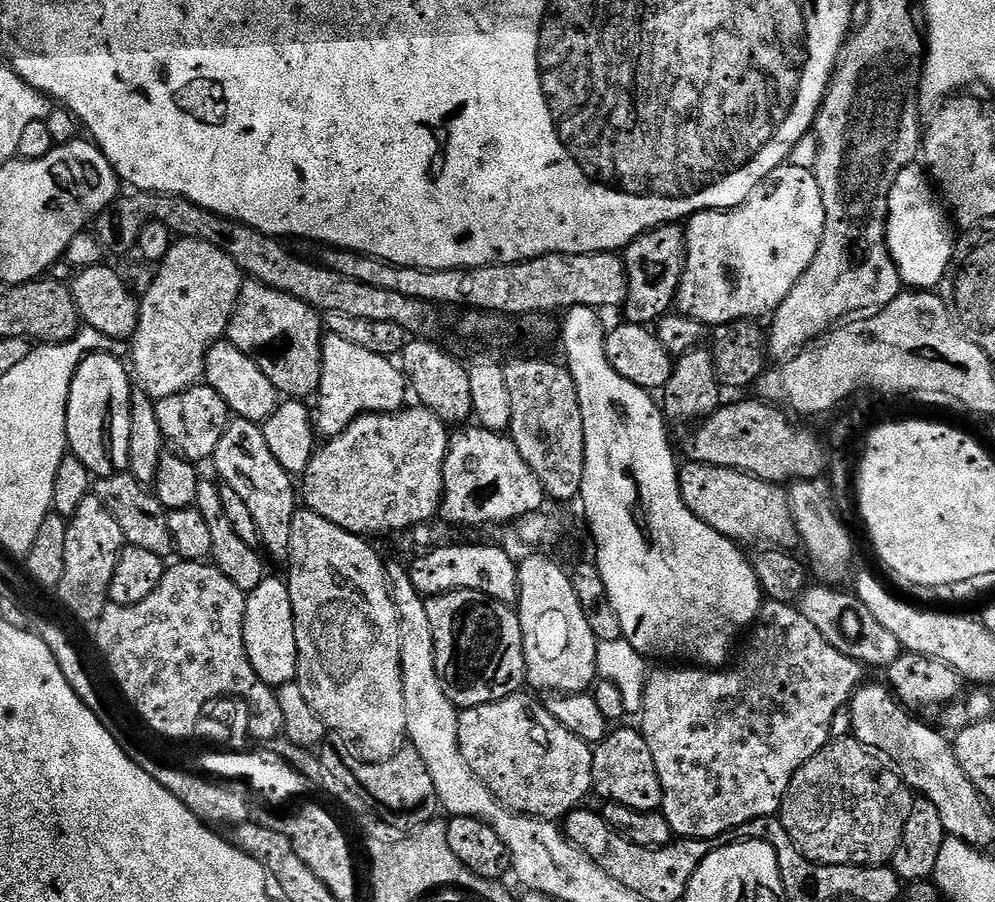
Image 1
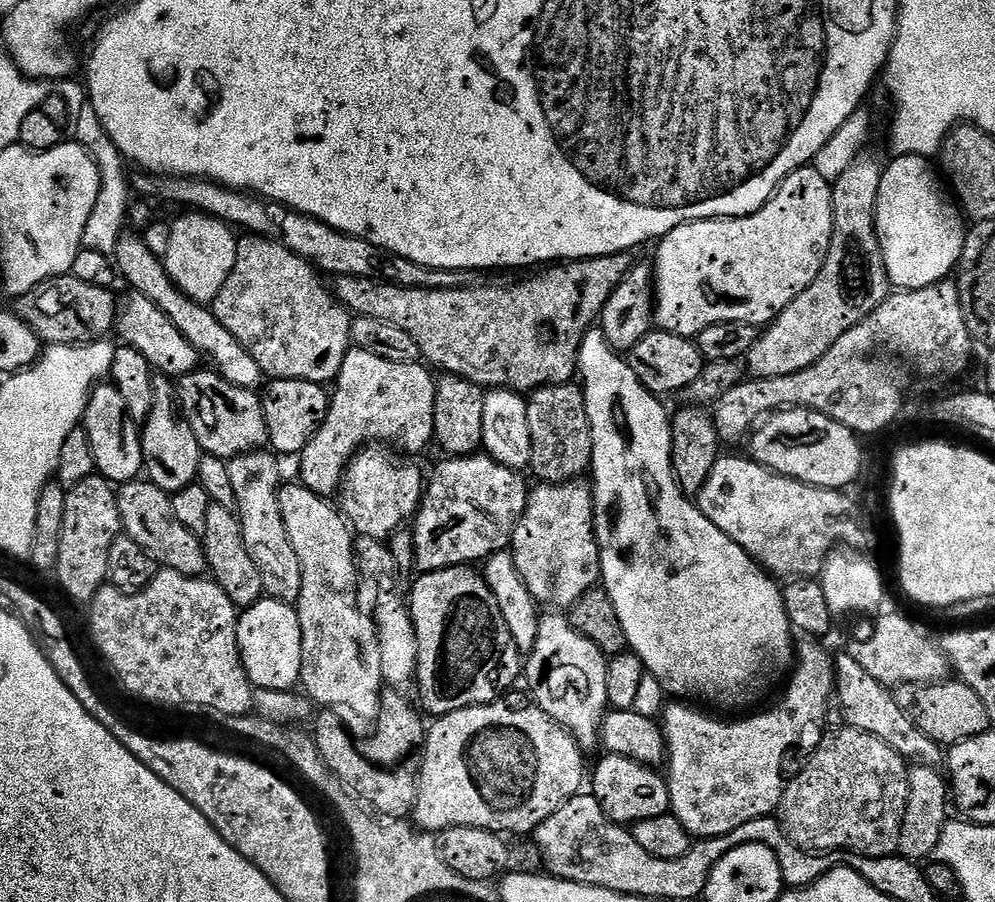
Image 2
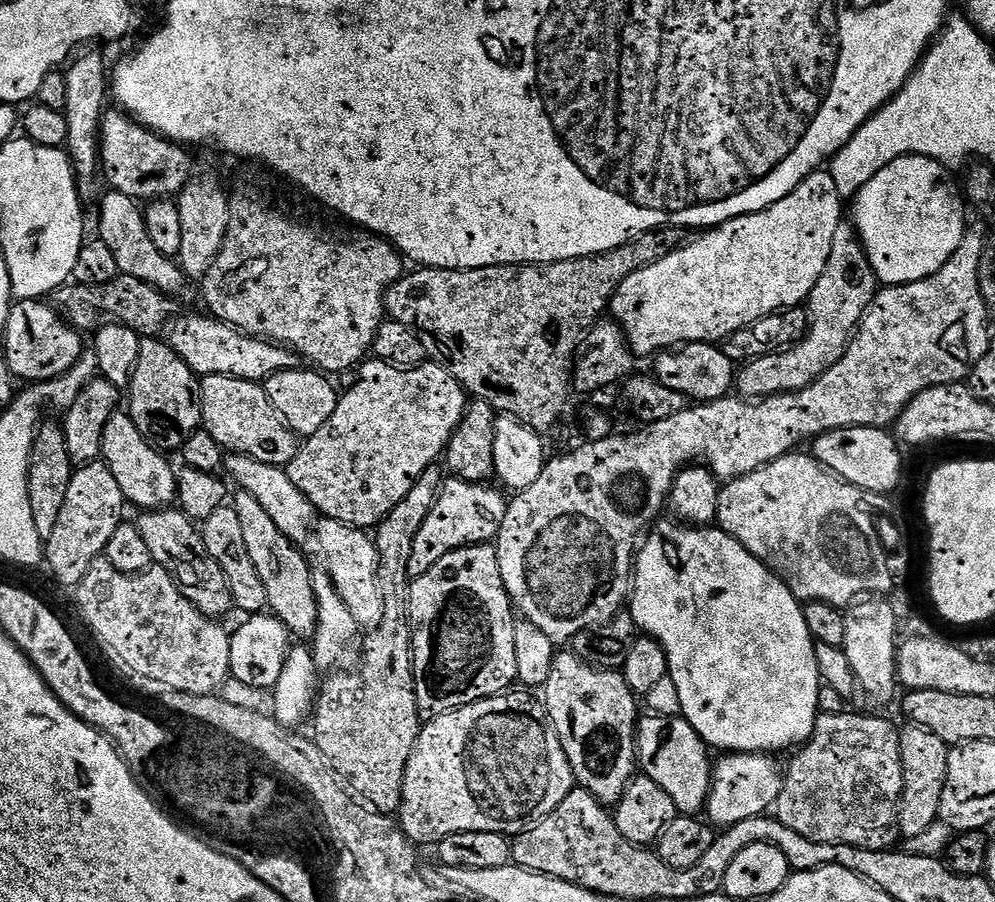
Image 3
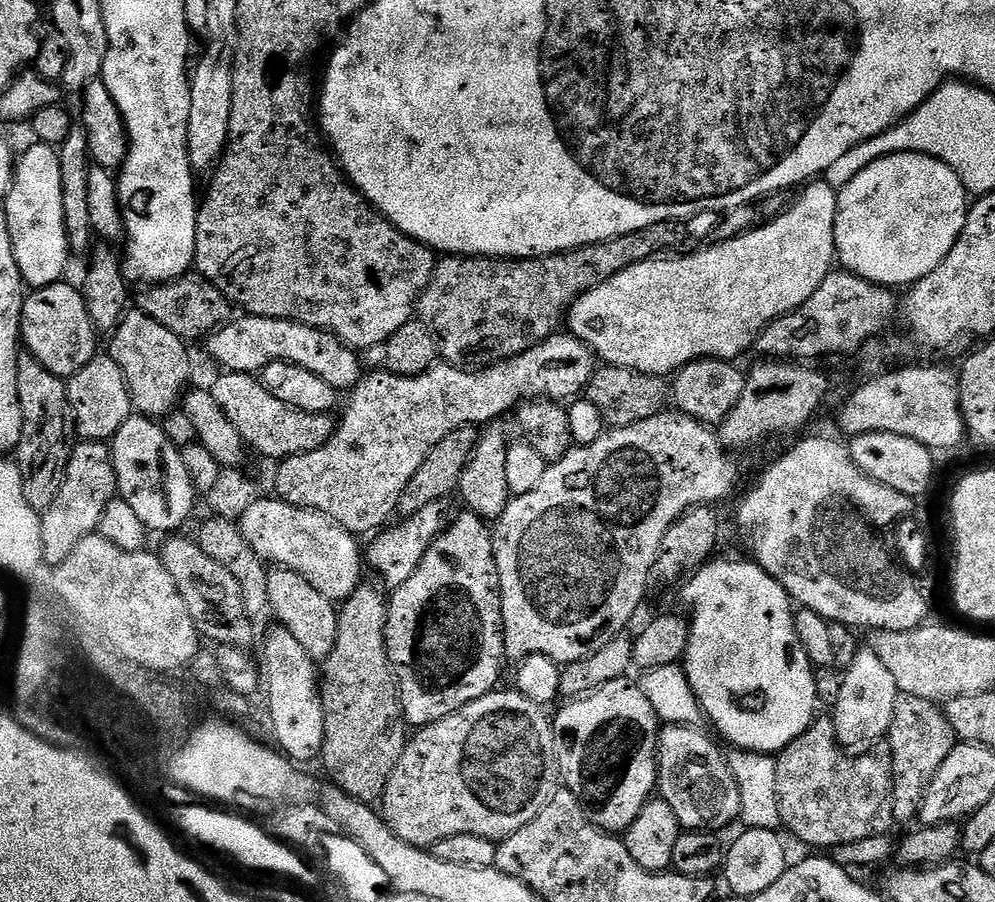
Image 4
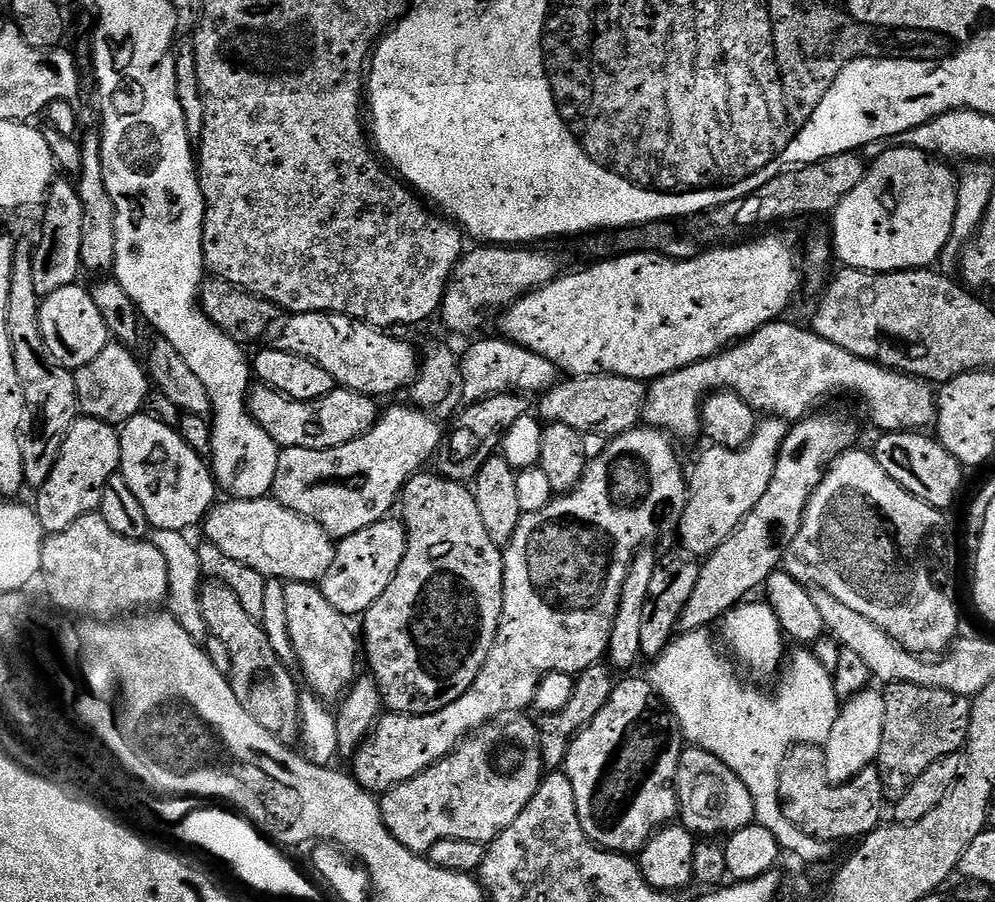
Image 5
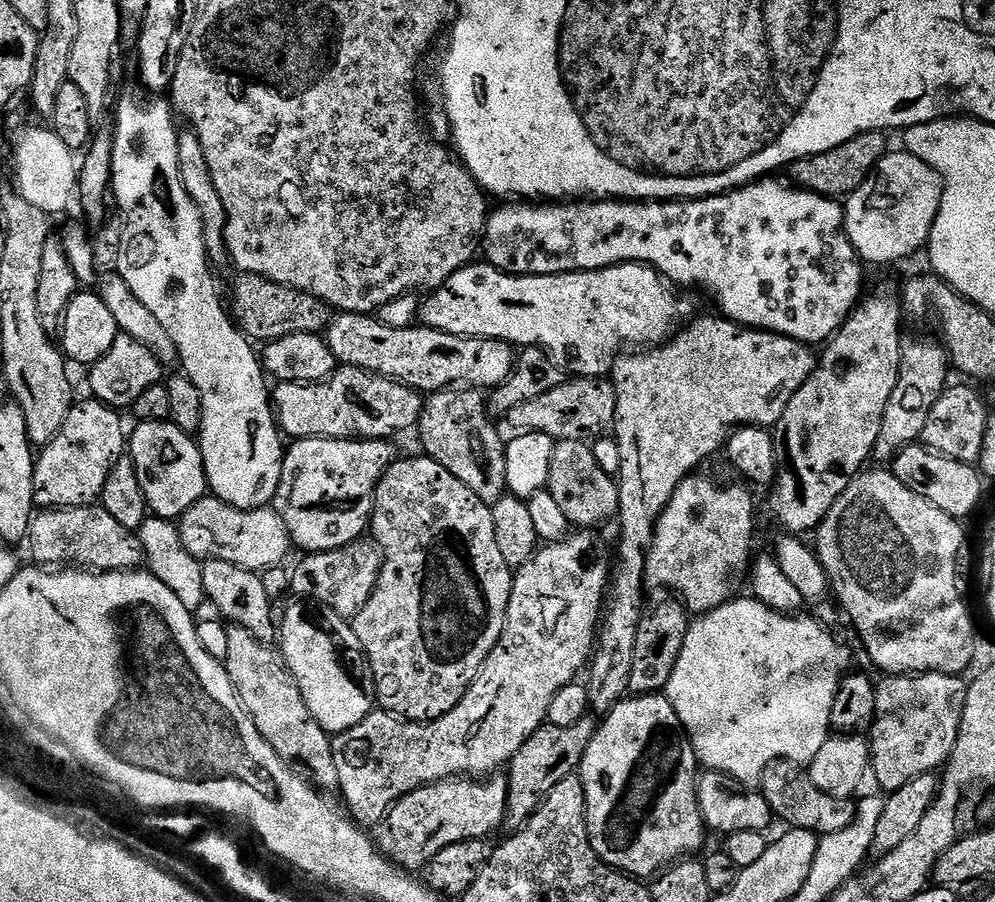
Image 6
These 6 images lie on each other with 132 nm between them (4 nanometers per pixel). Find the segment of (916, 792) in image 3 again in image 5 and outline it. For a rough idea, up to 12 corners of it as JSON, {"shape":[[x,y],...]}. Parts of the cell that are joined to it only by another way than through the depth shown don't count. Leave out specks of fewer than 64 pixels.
{"shape":[[889,684],[874,766],[895,802],[967,745],[972,700]]}

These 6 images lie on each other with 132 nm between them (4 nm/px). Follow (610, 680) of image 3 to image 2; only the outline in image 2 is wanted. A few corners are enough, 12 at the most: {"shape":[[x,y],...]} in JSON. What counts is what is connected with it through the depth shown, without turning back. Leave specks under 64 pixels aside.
{"shape":[[564,614],[541,619],[531,699],[581,749],[610,711],[606,653]]}

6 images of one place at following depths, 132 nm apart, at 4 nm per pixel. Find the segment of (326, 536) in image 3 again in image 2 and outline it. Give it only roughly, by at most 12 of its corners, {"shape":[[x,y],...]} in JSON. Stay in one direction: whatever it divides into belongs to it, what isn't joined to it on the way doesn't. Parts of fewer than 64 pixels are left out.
{"shape":[[355,541],[358,564],[380,584],[374,619],[384,679],[407,689],[418,642],[409,605],[396,589],[387,543]]}

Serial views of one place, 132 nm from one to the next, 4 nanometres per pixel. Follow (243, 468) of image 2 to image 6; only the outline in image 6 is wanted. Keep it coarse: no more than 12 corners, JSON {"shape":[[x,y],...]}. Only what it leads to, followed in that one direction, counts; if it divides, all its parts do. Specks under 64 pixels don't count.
{"shape":[[292,602],[278,651],[330,734],[374,711],[376,683],[351,623]]}

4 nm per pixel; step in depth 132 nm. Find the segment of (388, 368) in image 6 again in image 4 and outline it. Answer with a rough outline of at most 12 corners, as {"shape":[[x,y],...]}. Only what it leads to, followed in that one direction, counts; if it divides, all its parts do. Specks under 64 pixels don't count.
{"shape":[[240,314],[211,333],[230,372],[281,360],[338,390],[362,379],[359,355],[332,332]]}

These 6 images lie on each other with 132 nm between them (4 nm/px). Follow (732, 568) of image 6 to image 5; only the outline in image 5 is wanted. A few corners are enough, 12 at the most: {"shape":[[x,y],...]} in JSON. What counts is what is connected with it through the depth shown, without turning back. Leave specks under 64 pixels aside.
{"shape":[[789,425],[708,446],[687,477],[683,551],[706,558],[758,506]]}

